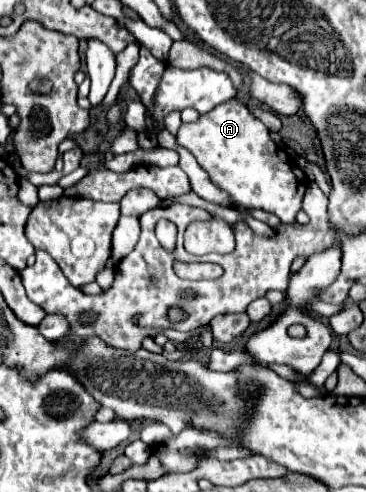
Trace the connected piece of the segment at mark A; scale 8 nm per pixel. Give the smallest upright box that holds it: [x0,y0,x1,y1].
[176,99,306,223]

